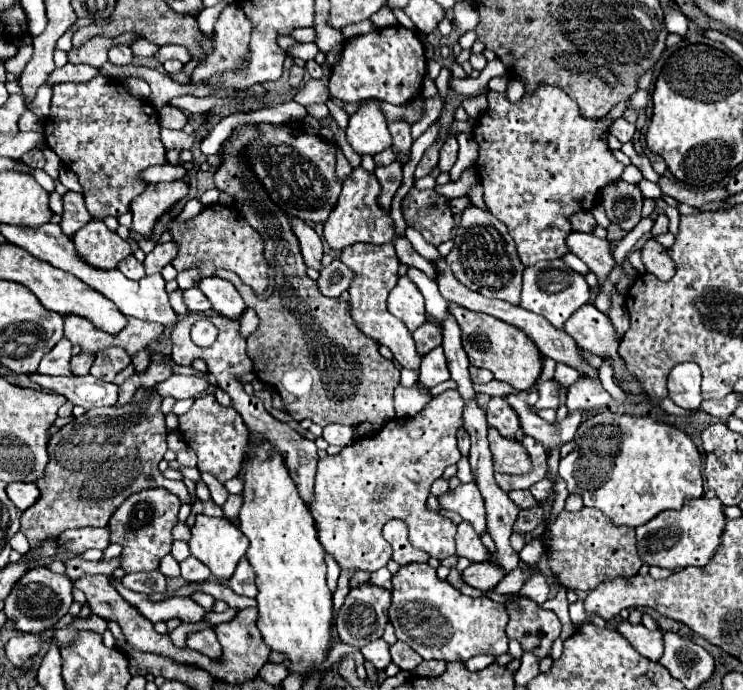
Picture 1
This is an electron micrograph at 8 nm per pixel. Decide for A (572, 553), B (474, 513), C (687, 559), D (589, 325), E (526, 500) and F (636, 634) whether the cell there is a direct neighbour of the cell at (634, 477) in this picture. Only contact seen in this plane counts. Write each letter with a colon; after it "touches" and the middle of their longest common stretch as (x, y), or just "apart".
A: touches (608, 517)
B: apart
C: touches (683, 504)
D: apart
E: apart
F: apart

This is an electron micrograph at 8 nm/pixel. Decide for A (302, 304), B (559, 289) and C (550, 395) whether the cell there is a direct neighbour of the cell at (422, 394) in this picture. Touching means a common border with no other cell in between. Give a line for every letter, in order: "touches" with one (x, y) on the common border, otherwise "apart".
A: touches (393, 400)
B: apart
C: apart

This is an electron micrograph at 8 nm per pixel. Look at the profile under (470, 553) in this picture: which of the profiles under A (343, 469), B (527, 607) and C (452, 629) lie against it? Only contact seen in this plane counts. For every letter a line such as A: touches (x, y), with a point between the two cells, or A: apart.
A: touches (454, 540)
B: apart
C: apart

